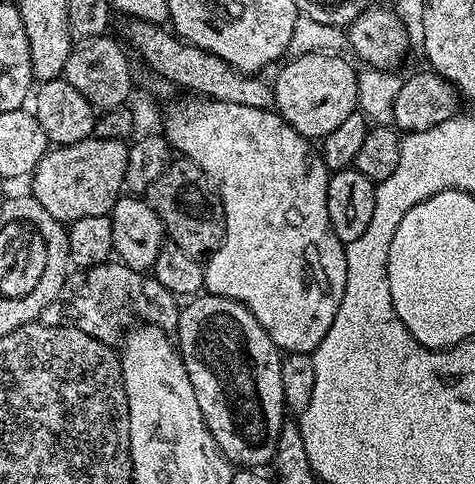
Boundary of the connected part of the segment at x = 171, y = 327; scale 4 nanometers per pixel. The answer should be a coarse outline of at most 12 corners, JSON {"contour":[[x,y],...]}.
{"contour":[[119,260],[69,273],[43,326],[112,344],[131,318],[175,331],[178,298]]}

